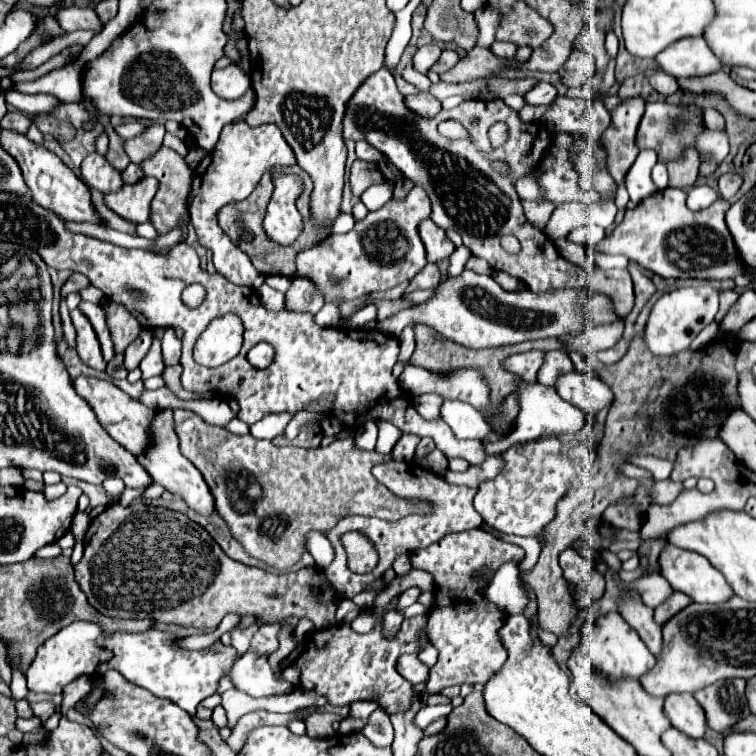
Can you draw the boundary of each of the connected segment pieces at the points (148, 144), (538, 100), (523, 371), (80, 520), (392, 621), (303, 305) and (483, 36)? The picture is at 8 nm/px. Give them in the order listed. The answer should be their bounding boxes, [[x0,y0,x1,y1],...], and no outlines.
[[123,123,165,163],[525,81,557,105],[503,351,543,379],[70,511,91,541],[385,611,403,635],[285,279,323,313],[475,7,497,49]]

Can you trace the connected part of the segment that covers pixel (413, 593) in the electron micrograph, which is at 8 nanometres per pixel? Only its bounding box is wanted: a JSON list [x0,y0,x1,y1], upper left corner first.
[397,587,421,611]

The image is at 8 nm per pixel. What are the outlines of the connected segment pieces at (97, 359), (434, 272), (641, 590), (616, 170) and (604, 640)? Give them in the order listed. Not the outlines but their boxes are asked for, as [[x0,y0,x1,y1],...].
[[71,311,107,373],[405,263,441,293],[633,575,673,607],[601,97,645,185],[581,613,655,679]]

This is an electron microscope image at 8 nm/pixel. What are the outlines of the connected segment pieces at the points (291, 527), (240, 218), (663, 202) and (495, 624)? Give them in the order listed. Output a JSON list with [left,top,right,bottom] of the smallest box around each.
[[175,409,431,569],[219,165,323,277],[587,189,741,279],[411,529,525,695]]

